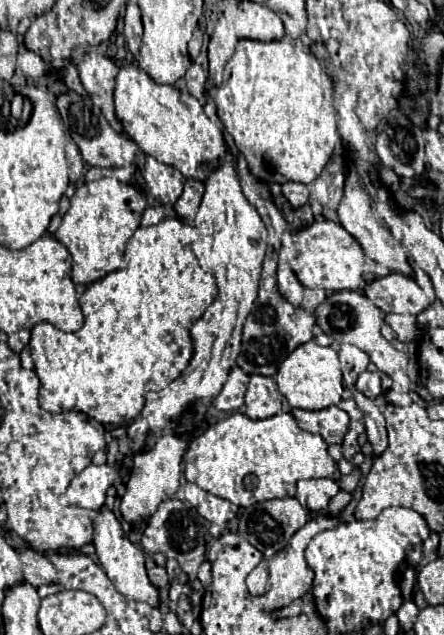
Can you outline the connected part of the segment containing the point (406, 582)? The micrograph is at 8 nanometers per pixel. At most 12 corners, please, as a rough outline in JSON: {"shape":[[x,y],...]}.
{"shape":[[414,568],[401,575],[401,593],[411,599],[415,582]]}

